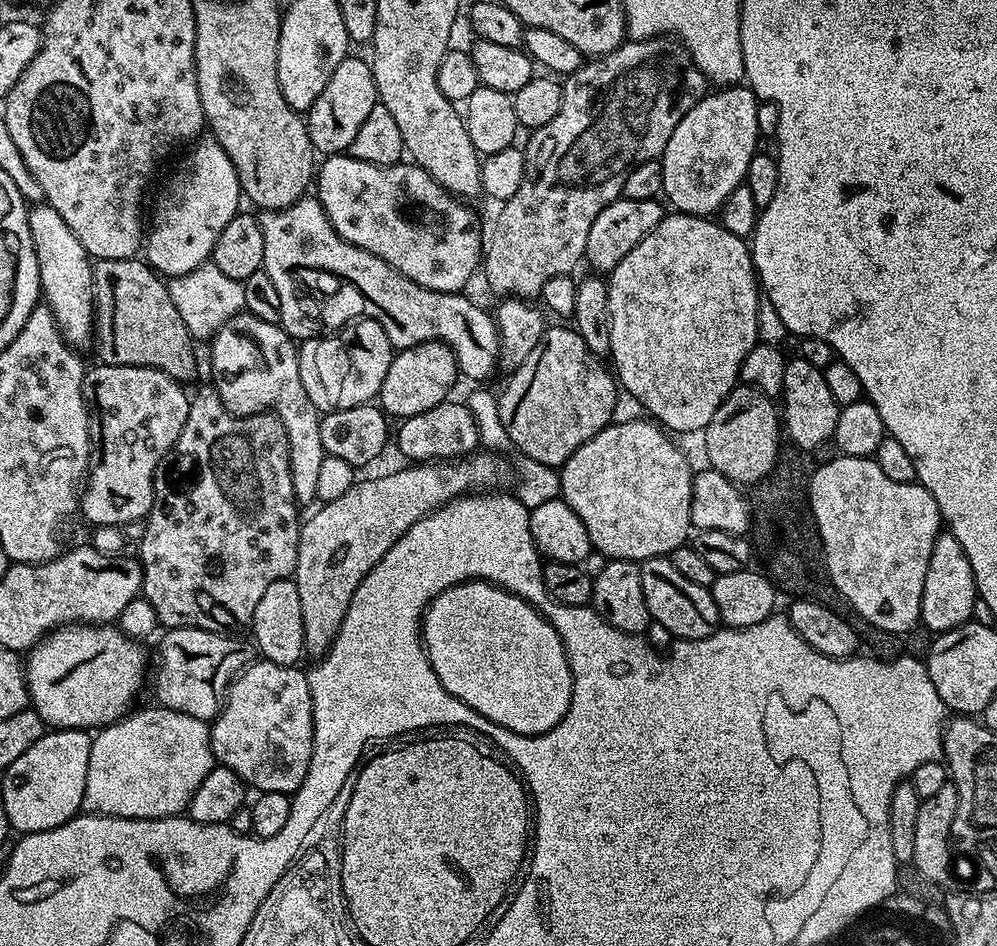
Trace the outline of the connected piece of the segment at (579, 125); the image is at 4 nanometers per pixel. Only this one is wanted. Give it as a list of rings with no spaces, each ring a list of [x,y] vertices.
[[[653,36],[651,40],[633,40],[615,48],[613,52],[599,58],[592,58],[585,63],[573,76],[567,77],[562,84],[564,93],[562,94],[562,110],[551,122],[546,122],[546,126],[531,129],[528,144],[523,145],[524,149],[524,181],[522,186],[518,186],[518,194],[514,198],[503,201],[500,217],[496,220],[496,229],[492,232],[492,241],[487,241],[486,251],[482,256],[482,276],[488,279],[488,284],[497,292],[500,298],[536,298],[539,297],[542,286],[550,282],[550,278],[567,276],[575,273],[575,268],[582,264],[584,251],[586,250],[586,238],[590,238],[590,226],[594,226],[594,218],[610,206],[610,202],[621,199],[626,182],[626,174],[633,164],[641,164],[647,160],[660,160],[666,144],[670,141],[670,136],[674,133],[674,128],[678,122],[682,121],[684,115],[699,100],[706,95],[706,81],[704,75],[698,70],[698,66],[692,61],[691,54],[684,49],[684,45],[675,38],[666,36]]]

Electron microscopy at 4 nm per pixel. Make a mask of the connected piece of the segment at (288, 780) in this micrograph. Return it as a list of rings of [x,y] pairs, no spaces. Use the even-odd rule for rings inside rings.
[[[260,658],[247,665],[233,679],[226,690],[220,713],[210,724],[210,746],[213,761],[219,767],[234,770],[245,785],[256,787],[261,792],[286,792],[295,794],[310,770],[314,718],[312,717],[312,695],[308,685],[308,673],[303,667],[290,664],[275,664]]]

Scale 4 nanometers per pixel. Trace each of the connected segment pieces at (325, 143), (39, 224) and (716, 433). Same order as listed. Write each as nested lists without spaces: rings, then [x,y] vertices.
[[[350,54],[334,70],[330,82],[326,82],[326,90],[314,98],[314,106],[306,113],[306,123],[310,142],[320,154],[344,154],[351,149],[354,137],[362,127],[362,122],[374,110],[378,102],[376,83],[371,63],[367,59],[359,60],[356,54]]]
[[[41,202],[28,209],[30,238],[38,258],[38,274],[43,303],[54,314],[62,338],[71,348],[84,350],[94,340],[94,305],[92,303],[93,261],[87,250],[78,242],[74,230],[66,226],[62,214]]]
[[[737,386],[714,410],[714,418],[705,426],[702,439],[704,439],[704,456],[707,467],[721,472],[726,478],[730,478],[732,483],[737,486],[744,484],[759,485],[768,479],[776,469],[778,461],[781,459],[780,453],[780,436],[782,440],[782,416],[771,399],[762,395],[758,389],[747,386]]]

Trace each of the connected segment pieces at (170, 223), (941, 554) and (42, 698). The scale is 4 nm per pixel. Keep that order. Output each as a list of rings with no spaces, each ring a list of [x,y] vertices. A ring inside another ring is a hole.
[[[200,138],[191,145],[190,151],[184,165],[169,178],[164,193],[157,198],[156,209],[153,212],[151,209],[150,227],[142,248],[147,263],[164,278],[181,276],[199,264],[209,263],[218,234],[226,230],[230,218],[242,208],[234,162],[230,162],[220,143],[211,138]]]
[[[941,531],[940,537],[934,542],[934,550],[930,558],[930,566],[926,566],[926,582],[922,586],[922,606],[920,607],[920,624],[923,627],[928,627],[932,634],[939,634],[942,632],[949,632],[958,626],[969,623],[973,619],[972,611],[978,608],[978,597],[976,595],[976,583],[974,582],[974,570],[970,570],[970,558],[966,558],[966,550],[962,550],[962,546],[958,546],[958,538],[954,538],[951,532]]]
[[[70,624],[53,628],[40,643],[27,653],[24,677],[28,683],[31,711],[44,719],[49,729],[99,730],[115,720],[129,715],[136,695],[144,688],[144,675],[149,675],[150,656],[139,640],[131,640],[116,626],[95,624]]]

